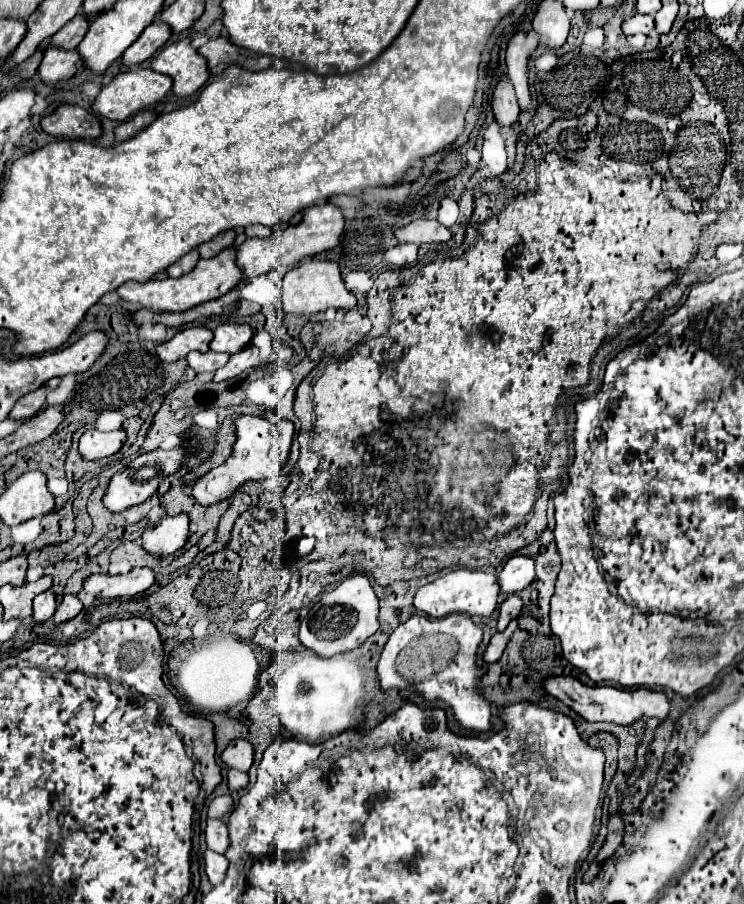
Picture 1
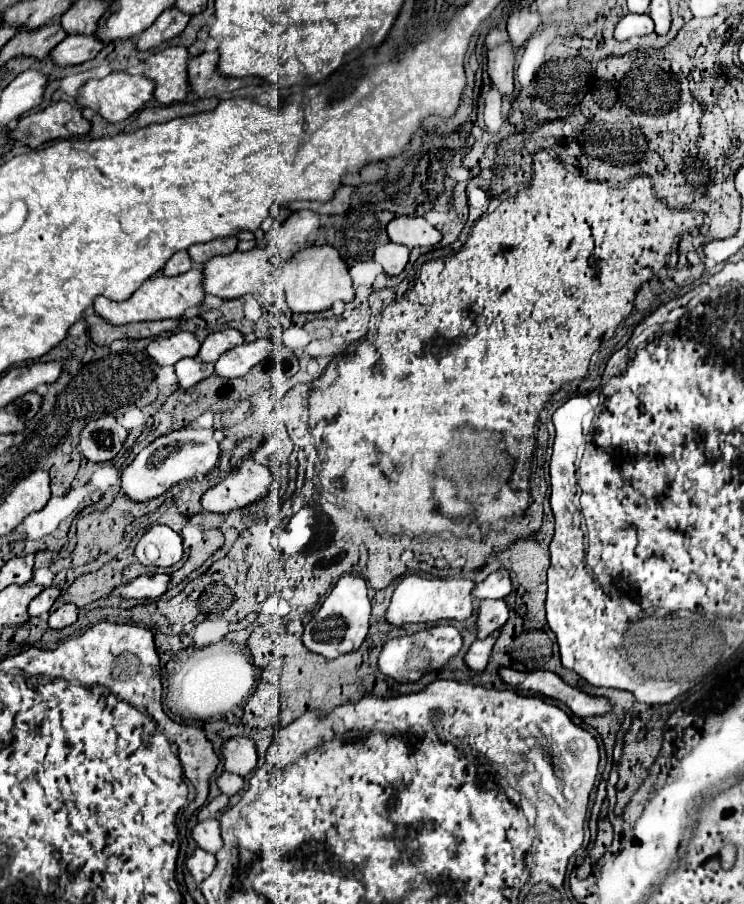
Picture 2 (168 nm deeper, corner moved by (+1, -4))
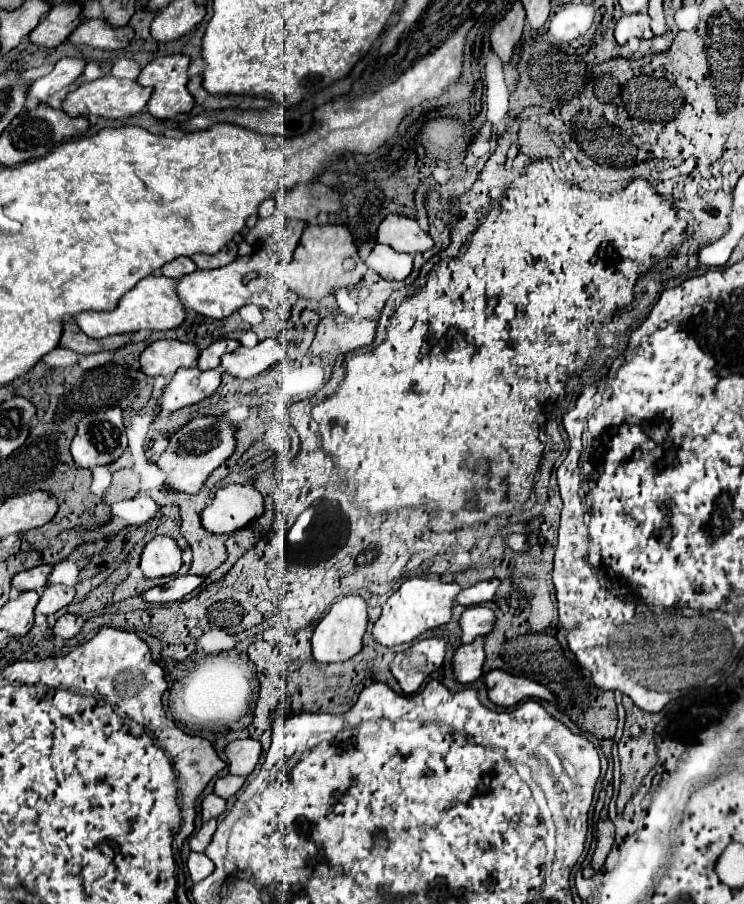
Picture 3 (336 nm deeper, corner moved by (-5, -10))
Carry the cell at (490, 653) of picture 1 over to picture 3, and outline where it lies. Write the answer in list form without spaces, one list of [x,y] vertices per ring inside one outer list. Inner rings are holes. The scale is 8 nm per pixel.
[[[475,638],[471,644],[461,644],[453,654],[453,678],[459,684],[473,684],[483,674],[483,642]]]

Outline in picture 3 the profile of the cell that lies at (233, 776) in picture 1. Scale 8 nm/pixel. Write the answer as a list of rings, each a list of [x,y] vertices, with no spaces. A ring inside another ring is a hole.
[[[227,774],[227,776],[223,776],[223,778],[219,778],[219,780],[215,782],[215,790],[213,790],[213,792],[215,792],[217,796],[221,796],[221,798],[227,800],[227,798],[235,796],[235,794],[241,790],[243,782],[245,782],[245,778]]]

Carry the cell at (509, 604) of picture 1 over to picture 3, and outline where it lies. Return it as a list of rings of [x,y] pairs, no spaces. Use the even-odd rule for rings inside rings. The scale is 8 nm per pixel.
[[[473,606],[467,608],[461,618],[459,618],[459,628],[461,628],[461,642],[469,644],[473,642],[477,636],[485,636],[487,632],[491,632],[495,624],[495,614],[485,608],[485,606]]]

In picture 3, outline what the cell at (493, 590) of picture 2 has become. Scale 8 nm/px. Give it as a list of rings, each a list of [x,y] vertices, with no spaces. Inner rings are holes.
[[[491,578],[491,580],[485,580],[485,582],[477,582],[477,584],[469,586],[469,588],[463,588],[461,594],[457,596],[457,604],[477,606],[477,604],[489,602],[489,598],[493,598],[497,586],[499,586],[499,580]]]

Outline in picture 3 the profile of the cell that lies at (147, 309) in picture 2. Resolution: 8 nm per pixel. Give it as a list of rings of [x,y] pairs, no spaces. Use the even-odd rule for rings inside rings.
[[[147,276],[145,280],[137,282],[133,290],[129,290],[115,310],[109,312],[79,312],[73,316],[75,324],[89,336],[89,338],[105,338],[111,334],[131,334],[139,330],[171,330],[177,328],[183,318],[185,310],[175,294],[175,280],[165,276]]]

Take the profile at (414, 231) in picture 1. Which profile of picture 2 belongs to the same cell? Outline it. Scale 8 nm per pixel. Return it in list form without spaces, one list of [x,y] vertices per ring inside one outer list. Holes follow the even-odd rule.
[[[399,216],[387,224],[389,240],[395,244],[403,244],[407,248],[415,246],[435,246],[441,242],[441,232],[435,230],[425,218]]]

